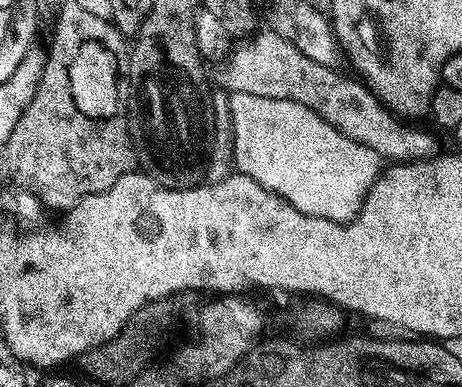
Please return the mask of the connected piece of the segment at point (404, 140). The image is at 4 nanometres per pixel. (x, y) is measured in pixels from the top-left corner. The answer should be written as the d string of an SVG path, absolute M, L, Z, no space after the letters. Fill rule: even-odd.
M270 28L264 29L262 32L256 33L251 41L244 43L247 45L241 49L238 47L232 55L231 63L233 62L235 76L231 86L234 91L301 102L302 105L317 113L323 121L329 122L350 141L376 151L380 159L386 161L389 161L392 156L397 156L397 163L399 163L399 156L411 156L411 154L423 154L425 152L425 130L421 128L413 130L411 128L414 127L401 123L368 91L365 84L354 77L351 79L337 72L336 67L314 62L312 58L305 55L302 47L299 47L292 40L279 36Z

